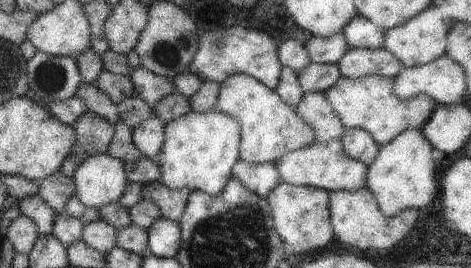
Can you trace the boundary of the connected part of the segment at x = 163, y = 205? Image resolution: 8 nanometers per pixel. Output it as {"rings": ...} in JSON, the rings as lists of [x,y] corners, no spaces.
{"rings":[[[156,181],[145,184],[141,195],[142,199],[151,200],[156,204],[162,217],[179,222],[190,193],[189,187],[171,189]]]}

